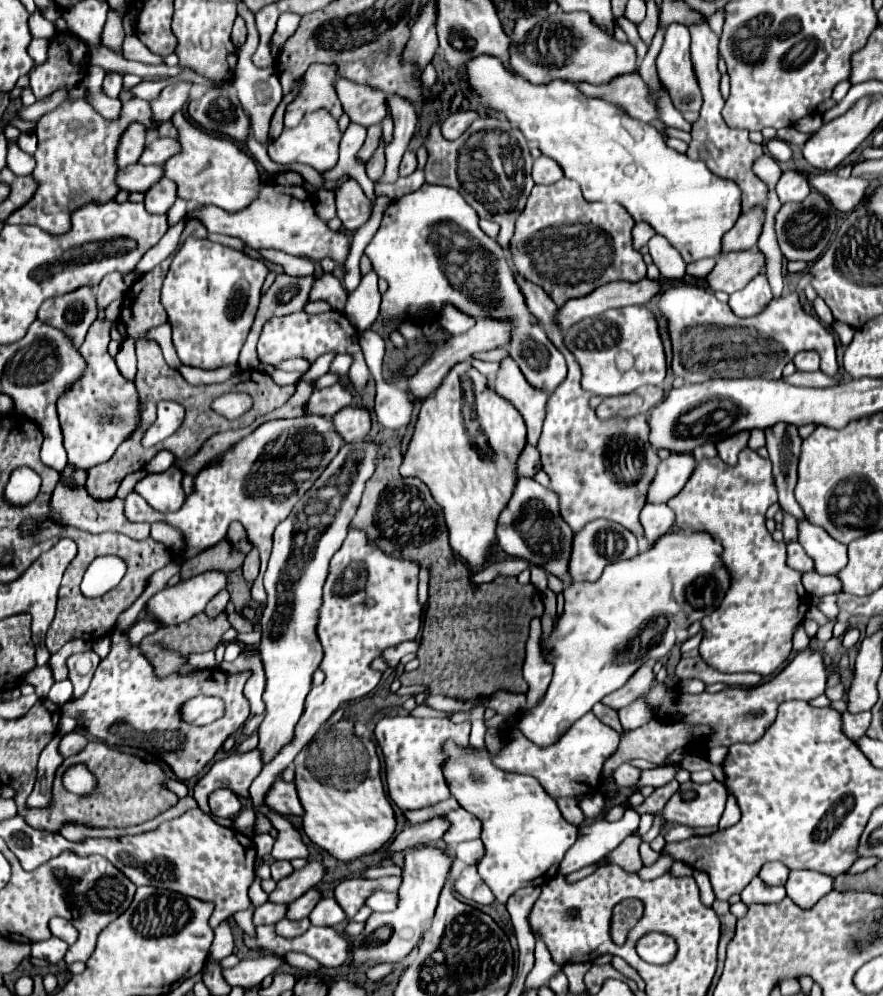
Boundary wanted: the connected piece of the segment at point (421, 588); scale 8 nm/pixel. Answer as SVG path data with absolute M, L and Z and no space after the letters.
M420 568L419 583L418 583L418 601L422 605L422 609L425 608L428 599L428 581L429 571L427 568Z

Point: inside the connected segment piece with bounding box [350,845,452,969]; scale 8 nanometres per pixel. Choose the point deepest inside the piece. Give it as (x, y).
(388, 937)

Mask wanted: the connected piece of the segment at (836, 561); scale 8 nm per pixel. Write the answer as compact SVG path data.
M798 521L798 543L814 559L816 571L840 571L846 565L846 545L832 539L822 527Z

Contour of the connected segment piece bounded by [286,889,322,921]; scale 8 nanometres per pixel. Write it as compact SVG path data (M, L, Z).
M310 889L310 891L304 893L300 899L296 899L294 903L288 905L286 917L288 917L288 919L294 919L294 921L308 917L310 911L314 909L314 905L320 901L320 897L322 897L322 893L320 893L318 889Z

